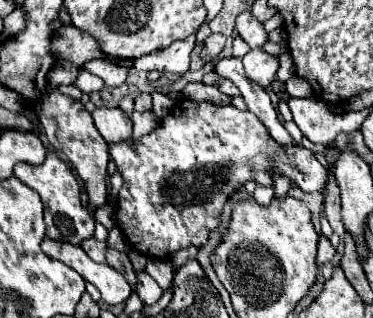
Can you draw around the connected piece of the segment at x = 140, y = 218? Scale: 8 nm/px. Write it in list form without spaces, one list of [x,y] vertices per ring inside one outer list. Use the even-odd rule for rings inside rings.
[[[179,99],[171,113],[159,121],[159,125],[145,135],[135,149],[127,143],[111,145],[111,157],[123,175],[123,187],[117,195],[117,227],[127,237],[129,245],[141,255],[165,259],[175,251],[191,245],[201,247],[209,241],[209,233],[221,225],[221,209],[227,199],[239,191],[245,183],[245,169],[250,170],[256,184],[274,188],[270,171],[287,177],[301,191],[323,191],[329,179],[329,169],[323,167],[317,157],[303,145],[279,145],[267,137],[265,125],[249,111],[241,111],[233,105],[197,103],[191,99]]]

